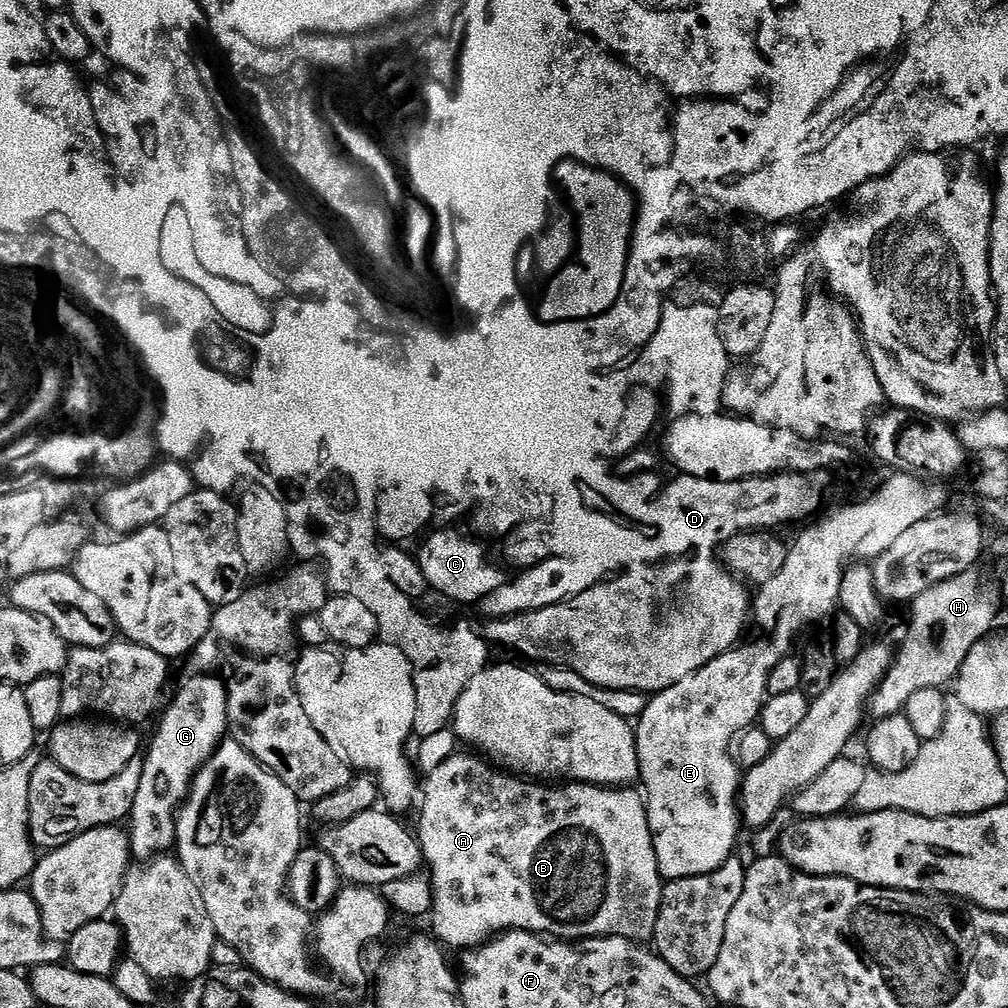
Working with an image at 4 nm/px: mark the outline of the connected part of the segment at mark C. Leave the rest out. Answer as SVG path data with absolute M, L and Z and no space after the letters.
M444 526L441 532L436 532L418 553L418 561L426 581L433 593L442 592L446 599L456 598L460 604L479 605L490 594L501 588L506 582L506 576L500 573L500 568L488 557L488 552L471 535L463 531L455 532L455 527Z

